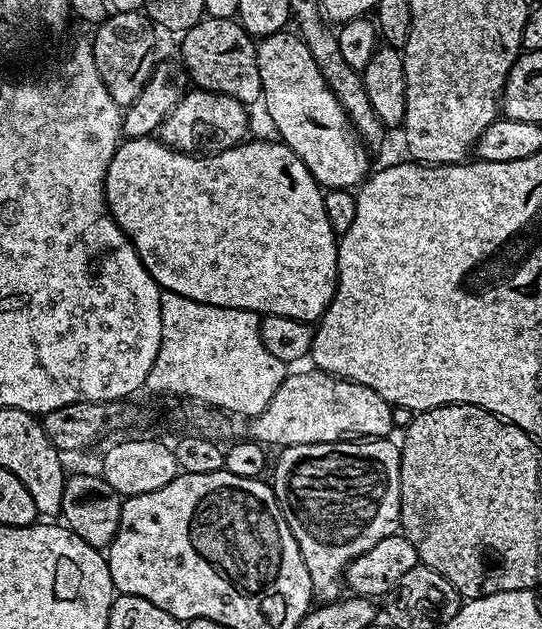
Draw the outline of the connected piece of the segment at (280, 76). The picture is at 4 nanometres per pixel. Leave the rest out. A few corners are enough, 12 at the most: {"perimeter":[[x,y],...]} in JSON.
{"perimeter":[[302,37],[256,47],[260,104],[323,189],[371,171]]}

